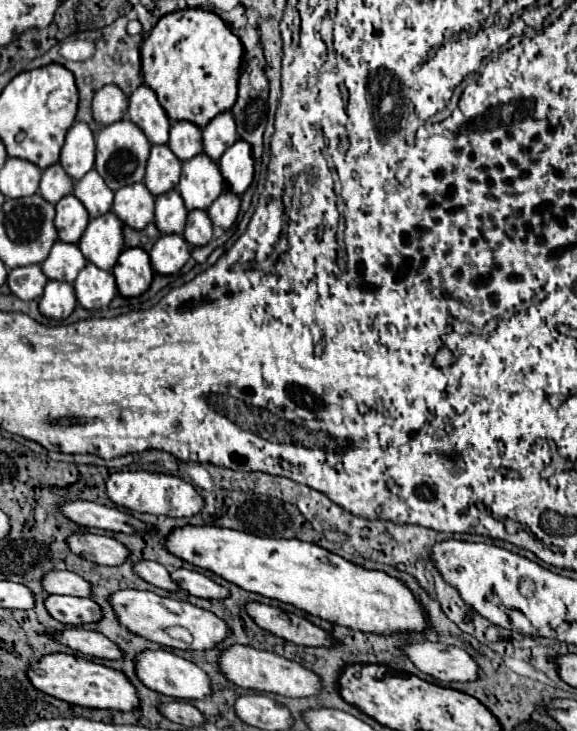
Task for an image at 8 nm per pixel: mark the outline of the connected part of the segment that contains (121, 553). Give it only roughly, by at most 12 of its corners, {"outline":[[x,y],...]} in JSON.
{"outline":[[71,534],[67,546],[95,564],[119,566],[127,548],[109,536]]}

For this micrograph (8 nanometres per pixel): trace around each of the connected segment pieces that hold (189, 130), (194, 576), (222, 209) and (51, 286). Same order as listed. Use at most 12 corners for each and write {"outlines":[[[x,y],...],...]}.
{"outlines":[[[175,122],[167,146],[181,160],[203,152],[201,128]],[[173,570],[171,580],[197,598],[227,598],[227,590],[197,570]],[[225,190],[207,214],[215,228],[229,230],[239,212],[239,196]],[[47,282],[39,300],[45,318],[65,320],[77,306],[71,284]]]}

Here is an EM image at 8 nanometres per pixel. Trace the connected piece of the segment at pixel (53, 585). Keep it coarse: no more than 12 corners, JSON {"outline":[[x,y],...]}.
{"outline":[[73,572],[43,574],[47,594],[91,596],[89,582]]}

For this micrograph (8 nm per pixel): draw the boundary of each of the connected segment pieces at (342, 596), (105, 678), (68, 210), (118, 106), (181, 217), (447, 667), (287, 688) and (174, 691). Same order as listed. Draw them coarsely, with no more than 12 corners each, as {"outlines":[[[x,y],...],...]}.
{"outlines":[[[219,526],[165,550],[361,632],[423,632],[399,580],[317,544]],[[77,654],[27,668],[39,692],[83,708],[139,704],[123,672]],[[73,194],[55,204],[59,240],[77,244],[89,224]],[[115,84],[95,92],[91,108],[103,126],[119,122],[127,98]],[[177,190],[155,198],[161,234],[183,232],[187,210]],[[441,642],[405,644],[421,672],[441,682],[469,682],[475,660]],[[233,644],[219,670],[235,686],[311,696],[319,678],[273,652]],[[167,650],[135,656],[137,678],[151,690],[201,700],[207,674]]]}

